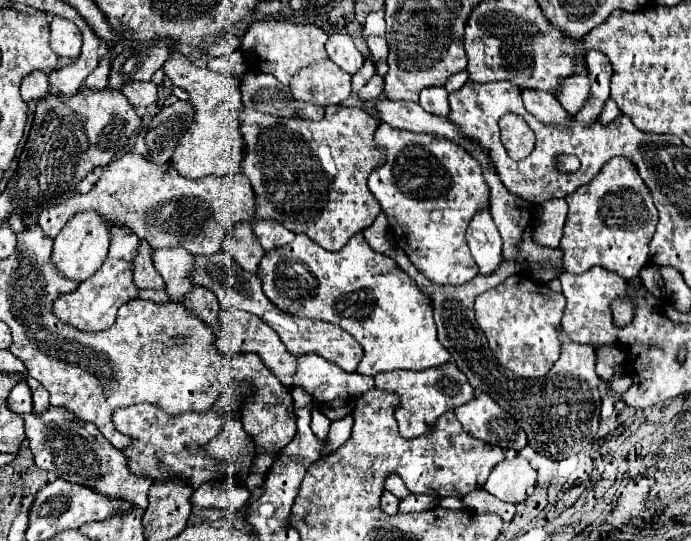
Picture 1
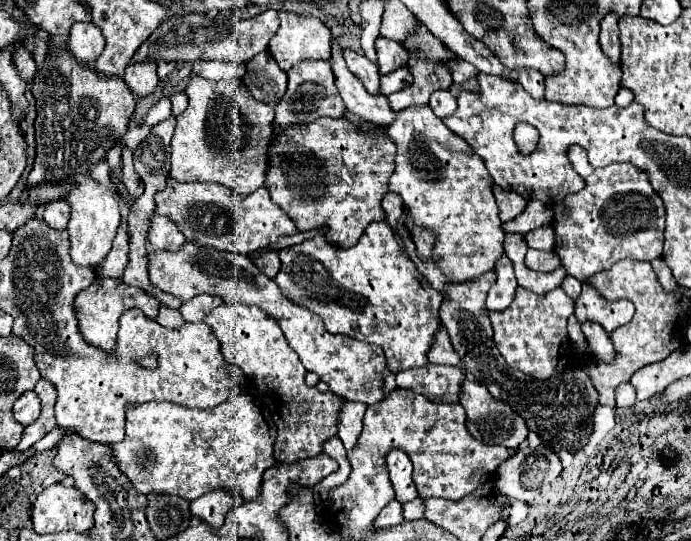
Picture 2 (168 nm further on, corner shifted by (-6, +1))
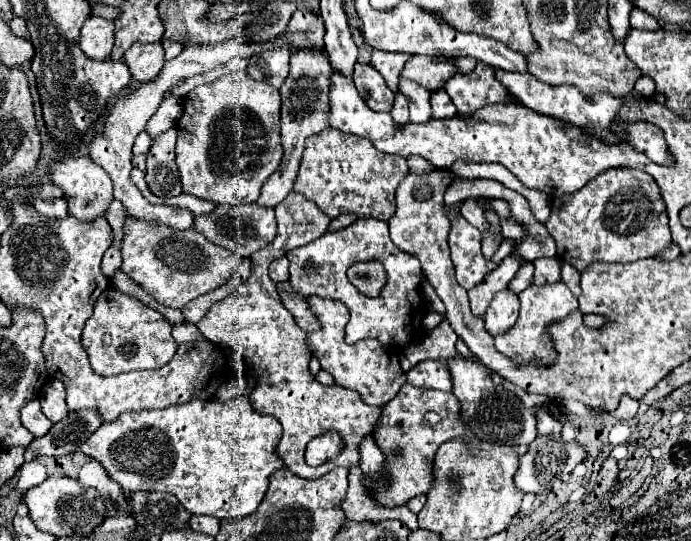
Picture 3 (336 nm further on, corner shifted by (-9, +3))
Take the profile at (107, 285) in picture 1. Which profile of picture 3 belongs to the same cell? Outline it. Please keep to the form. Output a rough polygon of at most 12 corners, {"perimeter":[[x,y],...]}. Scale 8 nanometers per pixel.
{"perimeter":[[109,286],[83,328],[103,376],[157,370],[177,350],[157,310]]}

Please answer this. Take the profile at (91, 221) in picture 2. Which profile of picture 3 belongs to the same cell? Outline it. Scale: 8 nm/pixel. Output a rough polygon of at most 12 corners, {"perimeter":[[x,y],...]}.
{"perimeter":[[91,158],[51,164],[69,214],[103,218],[113,184]]}

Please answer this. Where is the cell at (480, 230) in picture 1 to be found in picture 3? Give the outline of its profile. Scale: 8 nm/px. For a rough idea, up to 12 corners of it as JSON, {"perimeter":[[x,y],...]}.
{"perimeter":[[511,288],[497,292],[485,328],[497,336],[511,328],[519,298]]}

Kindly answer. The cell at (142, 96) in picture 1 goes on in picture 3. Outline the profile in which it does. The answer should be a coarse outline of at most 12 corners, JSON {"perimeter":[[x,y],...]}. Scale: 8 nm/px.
{"perimeter":[[133,44],[123,62],[145,84],[163,68],[163,46]]}

